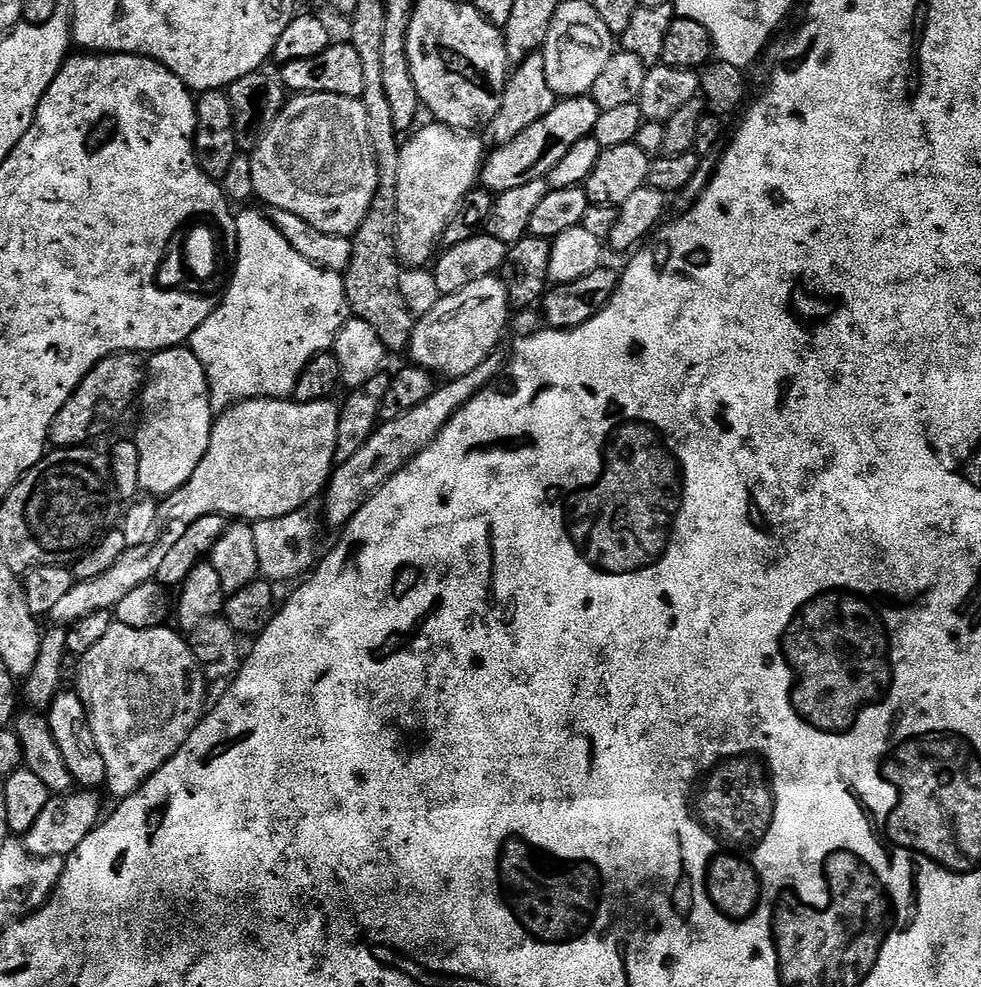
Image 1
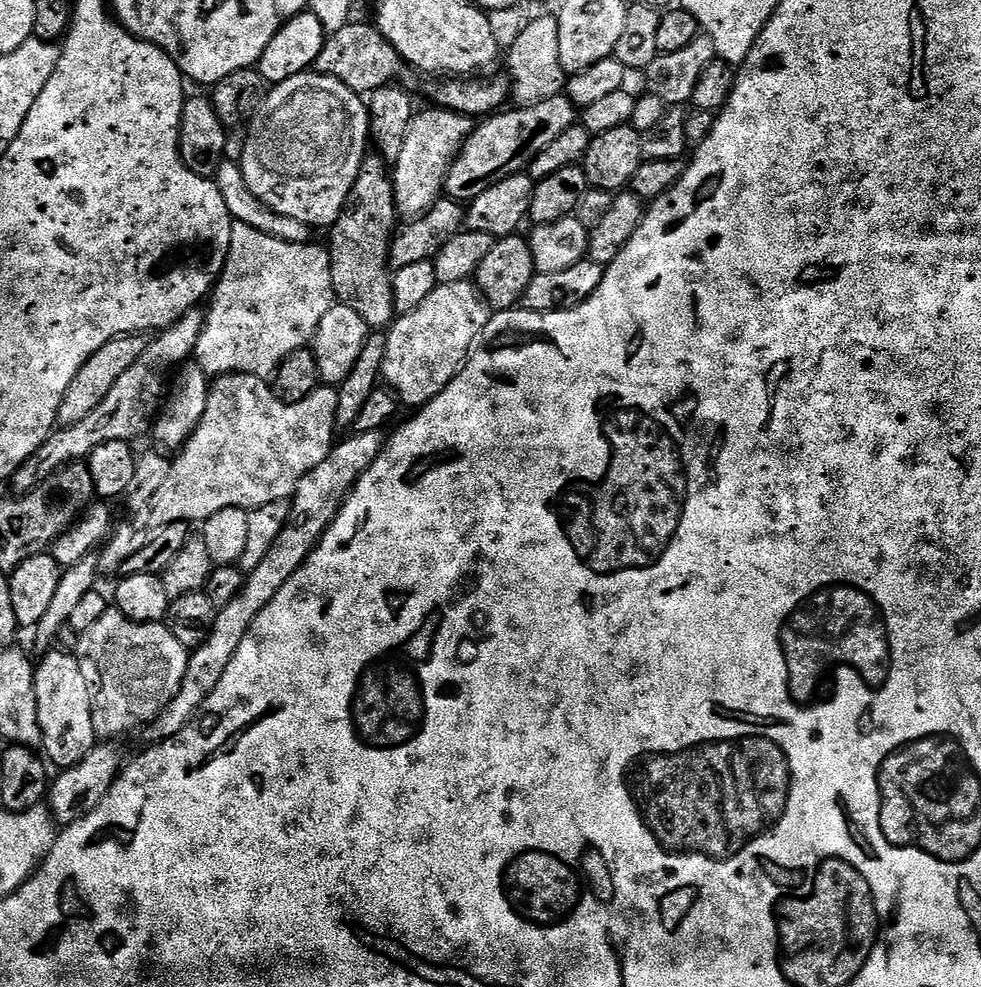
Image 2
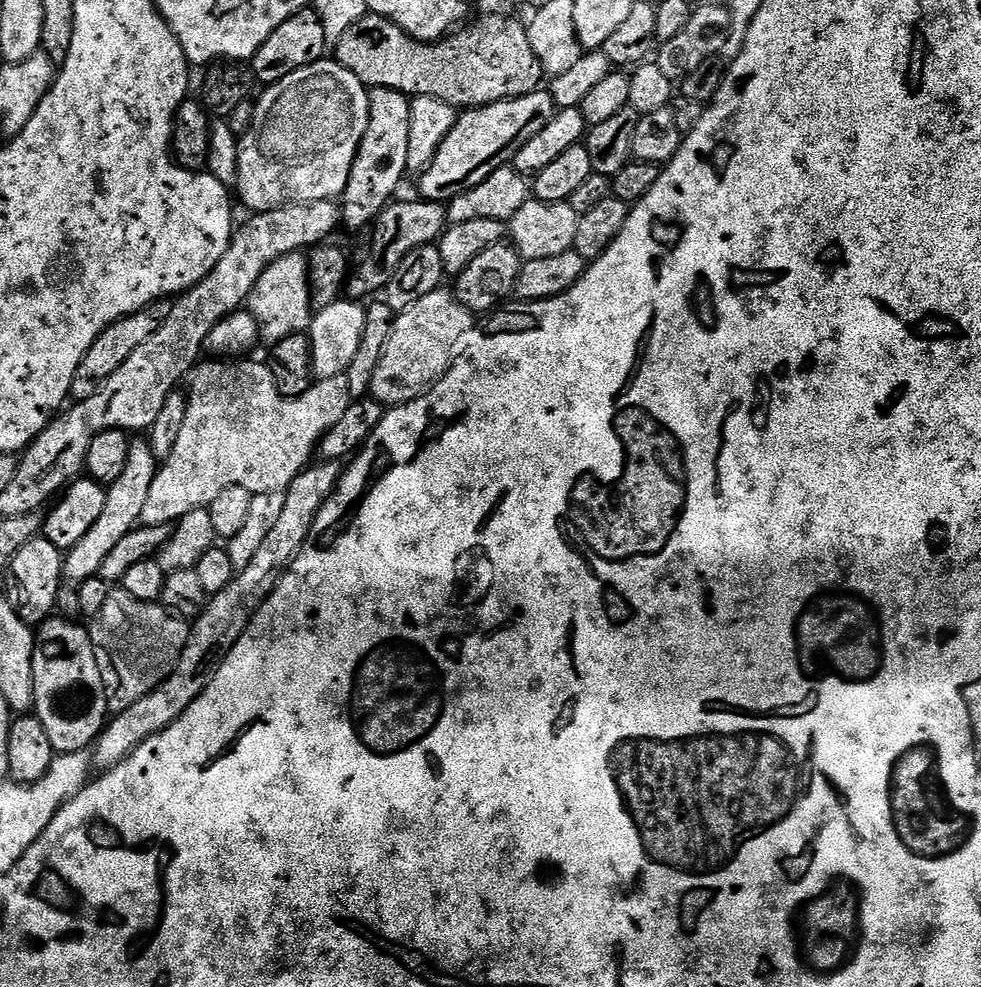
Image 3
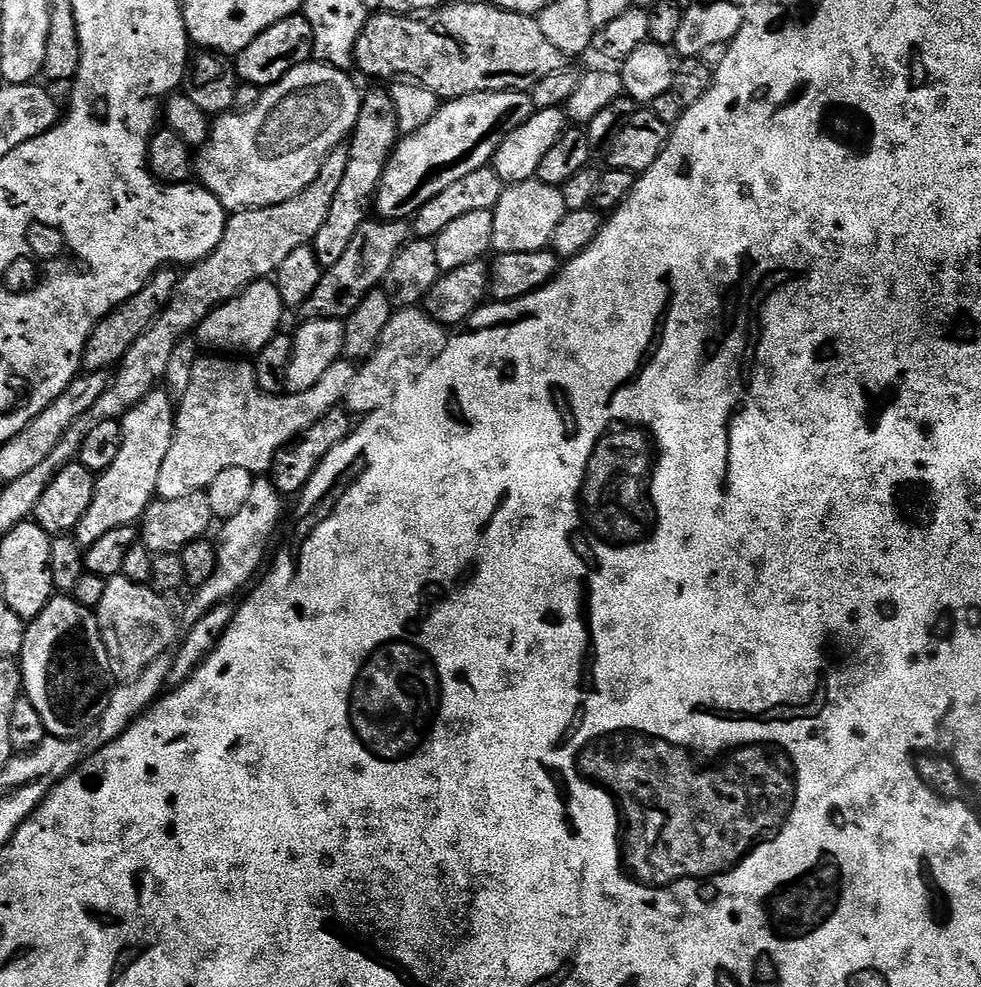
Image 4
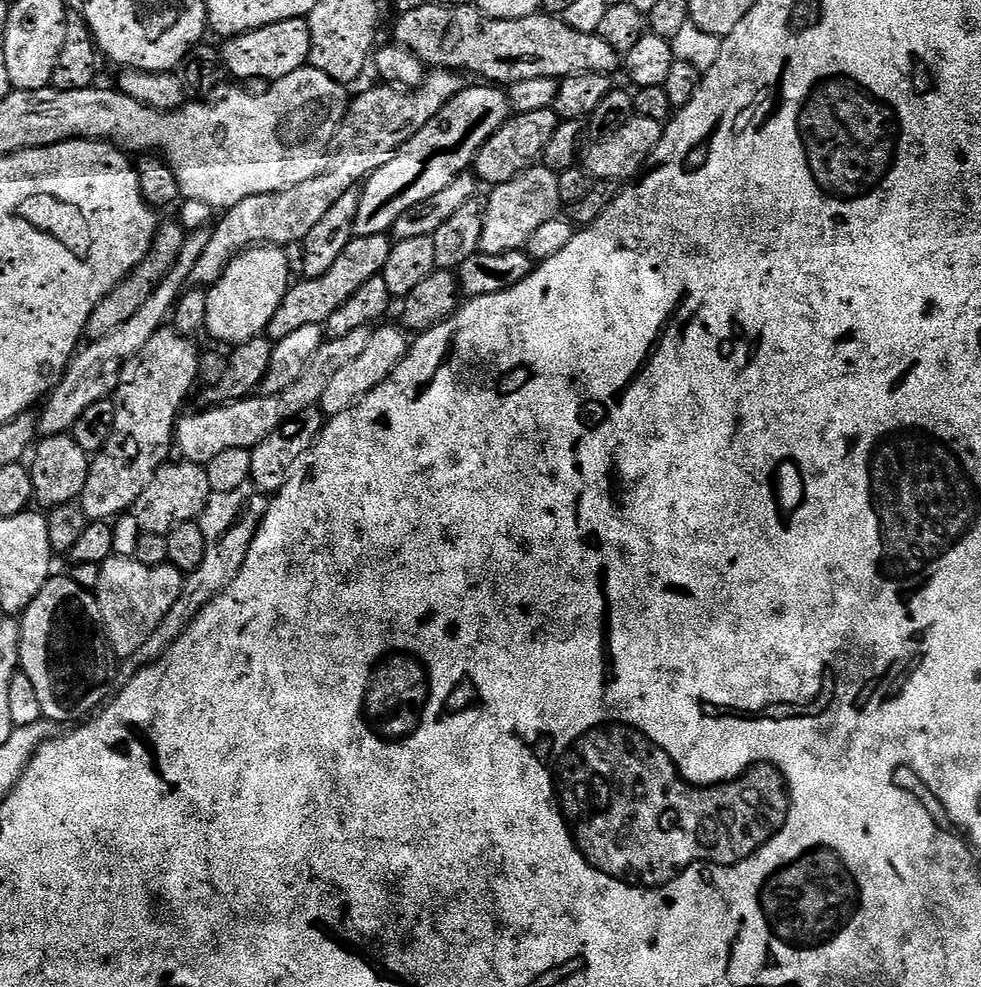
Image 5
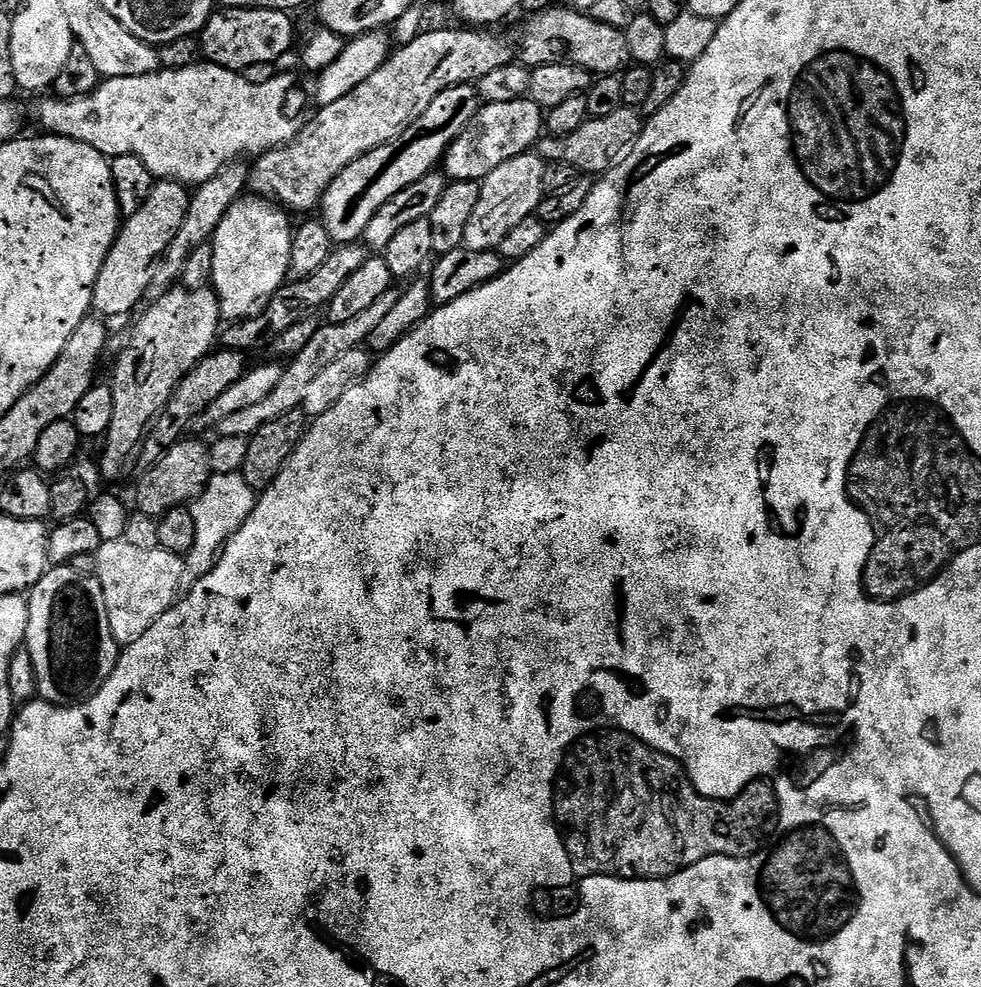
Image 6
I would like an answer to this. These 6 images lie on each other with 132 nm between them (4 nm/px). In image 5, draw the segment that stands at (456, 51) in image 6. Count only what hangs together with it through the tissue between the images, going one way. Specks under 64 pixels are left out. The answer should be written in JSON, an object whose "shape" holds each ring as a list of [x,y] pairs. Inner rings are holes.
{"shape":[[[432,68],[421,81],[419,88],[405,90],[387,82],[381,88],[368,88],[361,96],[353,95],[348,112],[338,126],[334,138],[328,143],[324,165],[317,176],[305,175],[279,192],[266,192],[242,198],[233,208],[227,209],[217,228],[211,229],[212,237],[194,265],[193,285],[207,290],[222,278],[226,266],[239,252],[257,246],[299,245],[314,230],[314,226],[342,198],[342,194],[359,185],[374,166],[401,148],[426,122],[430,122],[466,87],[465,77],[451,68]]]}

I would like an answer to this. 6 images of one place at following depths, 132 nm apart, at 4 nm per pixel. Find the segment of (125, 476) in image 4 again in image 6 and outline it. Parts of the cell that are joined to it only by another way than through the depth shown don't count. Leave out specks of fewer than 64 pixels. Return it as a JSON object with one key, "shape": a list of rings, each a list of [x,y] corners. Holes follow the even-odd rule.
{"shape":[[[177,286],[171,288],[166,294],[162,294],[158,299],[151,301],[143,309],[144,317],[137,322],[132,328],[132,337],[128,340],[128,345],[120,352],[120,357],[116,360],[116,369],[112,372],[112,380],[110,379],[110,387],[114,394],[114,418],[110,421],[110,430],[108,431],[106,439],[103,441],[104,453],[100,456],[100,472],[108,480],[116,480],[124,471],[128,468],[128,463],[133,463],[134,457],[139,453],[143,443],[144,437],[148,434],[148,429],[152,427],[156,422],[157,416],[160,415],[160,411],[166,406],[166,402],[170,402],[170,398],[174,394],[174,390],[182,382],[182,378],[186,378],[186,374],[201,358],[207,356],[209,352],[213,351],[215,342],[217,343],[218,337],[222,332],[222,317],[220,314],[220,300],[216,297],[215,291],[211,287],[207,288],[185,288],[183,286]]]}

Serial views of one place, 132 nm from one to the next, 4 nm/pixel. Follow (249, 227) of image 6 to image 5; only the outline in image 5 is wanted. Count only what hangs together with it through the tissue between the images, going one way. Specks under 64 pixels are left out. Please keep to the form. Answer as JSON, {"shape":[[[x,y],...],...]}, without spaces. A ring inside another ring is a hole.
{"shape":[[[257,246],[239,252],[232,259],[222,278],[218,278],[218,282],[207,289],[204,323],[207,335],[212,335],[220,344],[235,346],[267,333],[293,279],[292,268],[288,265],[288,256],[284,252],[287,251],[280,246]]]}

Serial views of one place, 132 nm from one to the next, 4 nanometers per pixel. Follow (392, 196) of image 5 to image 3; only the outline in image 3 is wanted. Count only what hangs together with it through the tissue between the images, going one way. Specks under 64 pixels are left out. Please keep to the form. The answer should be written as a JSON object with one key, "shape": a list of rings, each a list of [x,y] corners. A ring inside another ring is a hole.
{"shape":[[[537,90],[513,100],[494,102],[490,106],[465,111],[446,134],[442,146],[423,172],[419,173],[419,199],[429,202],[447,202],[458,194],[486,182],[494,170],[511,165],[513,158],[555,118],[558,109],[551,91]]]}

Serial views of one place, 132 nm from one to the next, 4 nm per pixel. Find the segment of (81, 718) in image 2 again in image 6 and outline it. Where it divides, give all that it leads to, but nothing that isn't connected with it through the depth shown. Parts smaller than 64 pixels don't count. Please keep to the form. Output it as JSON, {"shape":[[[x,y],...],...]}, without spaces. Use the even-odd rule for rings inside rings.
{"shape":[[[52,566],[44,577],[27,593],[30,606],[30,626],[26,647],[34,662],[36,690],[39,699],[49,700],[60,708],[73,704],[86,704],[88,699],[114,674],[122,648],[116,643],[110,630],[110,618],[106,618],[106,598],[102,598],[102,586],[95,574],[80,573],[69,566]]]}

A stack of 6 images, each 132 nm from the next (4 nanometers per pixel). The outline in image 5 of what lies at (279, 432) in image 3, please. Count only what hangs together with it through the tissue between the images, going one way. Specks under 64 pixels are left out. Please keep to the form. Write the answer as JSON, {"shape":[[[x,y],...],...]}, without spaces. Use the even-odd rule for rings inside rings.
{"shape":[[[363,328],[337,340],[325,339],[301,380],[282,394],[277,396],[256,394],[251,398],[233,400],[231,404],[221,404],[219,408],[207,407],[204,412],[196,412],[193,416],[185,415],[179,421],[174,437],[175,447],[178,452],[180,448],[181,454],[184,455],[181,457],[187,463],[206,466],[220,454],[226,454],[226,450],[255,448],[288,420],[292,420],[308,408],[317,407],[322,396],[326,394],[326,388],[330,386],[334,374],[338,374],[338,370],[345,369],[346,366],[350,366],[350,362],[361,357],[366,351],[366,346],[370,346],[372,334],[372,328]]]}

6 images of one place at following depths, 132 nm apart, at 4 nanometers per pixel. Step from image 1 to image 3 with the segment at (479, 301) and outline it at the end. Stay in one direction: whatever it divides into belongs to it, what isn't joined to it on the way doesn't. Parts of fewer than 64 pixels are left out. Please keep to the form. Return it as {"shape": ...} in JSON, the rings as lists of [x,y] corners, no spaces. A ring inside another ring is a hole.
{"shape":[[[444,286],[434,289],[393,319],[390,338],[370,373],[370,396],[377,403],[395,406],[417,400],[452,367],[454,353],[473,331],[474,316],[456,301],[455,291],[446,289]]]}

